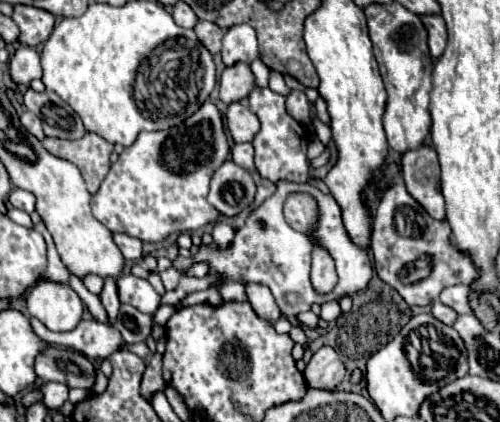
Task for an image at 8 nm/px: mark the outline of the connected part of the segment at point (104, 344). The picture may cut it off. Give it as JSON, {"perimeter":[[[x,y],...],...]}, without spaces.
{"perimeter":[[[29,316],[33,332],[51,346],[65,346],[83,352],[87,358],[109,358],[119,350],[125,342],[121,334],[109,324],[101,324],[97,320],[83,320],[73,332],[51,332],[37,318]]]}

